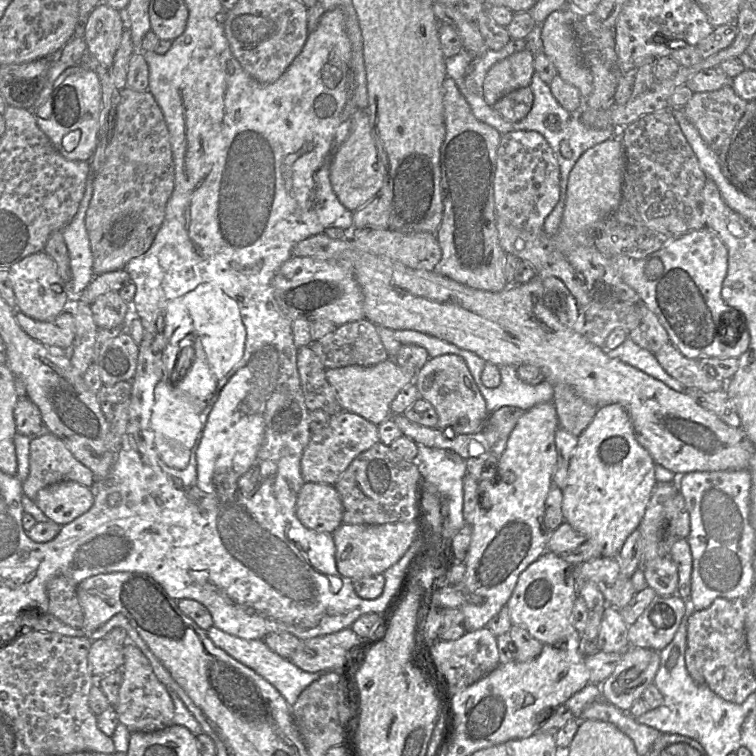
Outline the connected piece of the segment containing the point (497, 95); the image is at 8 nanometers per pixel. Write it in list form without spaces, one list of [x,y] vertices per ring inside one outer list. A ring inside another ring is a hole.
[[[523,48],[495,63],[484,79],[485,102],[493,107],[508,93],[530,86],[535,72],[534,58],[527,48]]]

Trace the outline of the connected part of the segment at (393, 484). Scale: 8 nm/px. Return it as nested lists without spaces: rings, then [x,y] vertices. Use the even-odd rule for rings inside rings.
[[[380,441],[359,454],[334,484],[342,504],[344,524],[381,525],[422,519],[426,484],[416,461],[407,461]]]

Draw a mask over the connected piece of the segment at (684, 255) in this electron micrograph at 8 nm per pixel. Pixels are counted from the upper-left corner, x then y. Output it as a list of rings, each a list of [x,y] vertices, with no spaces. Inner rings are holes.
[[[705,227],[671,240],[643,259],[617,256],[610,260],[615,265],[622,282],[634,289],[639,296],[640,303],[657,316],[668,334],[670,343],[682,355],[689,359],[702,357],[734,357],[738,359],[749,346],[750,334],[745,328],[745,320],[743,327],[740,327],[734,316],[726,315],[726,310],[735,309],[728,306],[721,297],[721,287],[727,273],[727,256],[727,249],[719,236]],[[652,258],[658,258],[663,264],[663,272],[656,279],[648,279],[644,273],[648,260]]]

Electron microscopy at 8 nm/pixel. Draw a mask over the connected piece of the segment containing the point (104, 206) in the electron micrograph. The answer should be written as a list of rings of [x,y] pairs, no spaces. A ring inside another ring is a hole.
[[[124,87],[119,91],[119,103],[113,109],[110,130],[112,135],[106,147],[105,160],[93,178],[93,193],[85,216],[95,276],[125,269],[131,259],[148,250],[162,225],[175,185],[168,128],[161,108],[148,90],[134,91]]]

